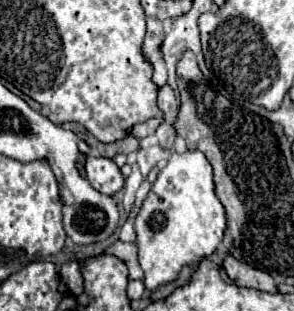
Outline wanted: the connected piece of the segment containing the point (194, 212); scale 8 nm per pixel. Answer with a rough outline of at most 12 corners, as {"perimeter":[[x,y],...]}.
{"perimeter":[[200,150],[174,152],[134,222],[148,290],[208,258],[226,210]]}

